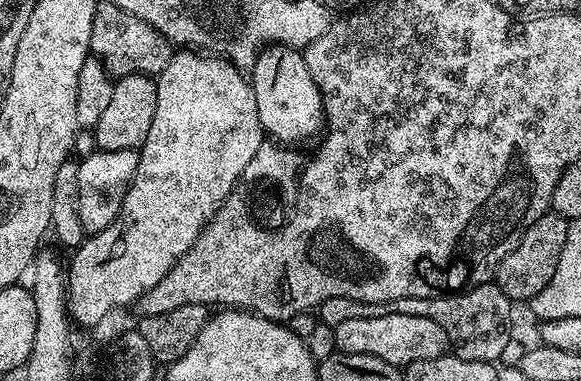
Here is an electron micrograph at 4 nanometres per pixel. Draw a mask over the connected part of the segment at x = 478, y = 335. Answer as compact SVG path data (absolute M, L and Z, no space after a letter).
M496 281L485 282L481 286L471 286L455 294L444 294L441 298L404 298L403 300L387 300L386 302L364 302L363 300L347 300L343 296L335 296L319 307L320 321L335 327L347 320L355 320L363 316L387 316L402 314L403 316L427 316L443 328L449 337L449 346L463 360L483 360L496 363L497 357L509 346L509 333L513 330L514 303L496 284Z

